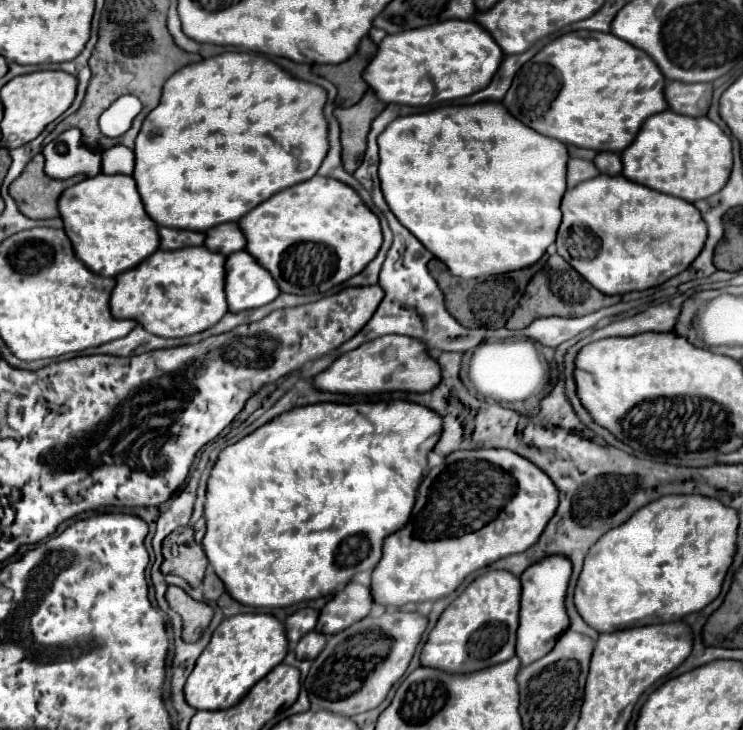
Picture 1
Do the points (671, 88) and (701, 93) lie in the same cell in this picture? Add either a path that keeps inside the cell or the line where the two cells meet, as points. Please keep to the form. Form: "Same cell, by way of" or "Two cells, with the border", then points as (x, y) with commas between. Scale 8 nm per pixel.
Same cell, by way of (686, 89)

